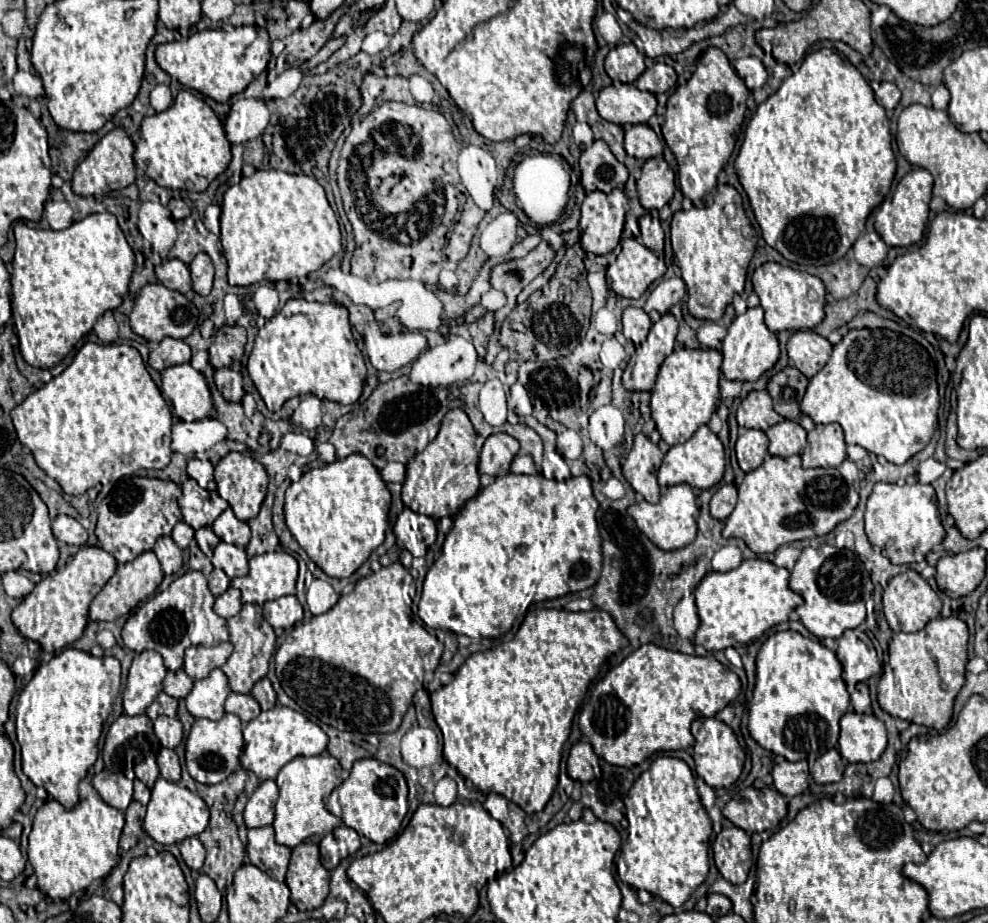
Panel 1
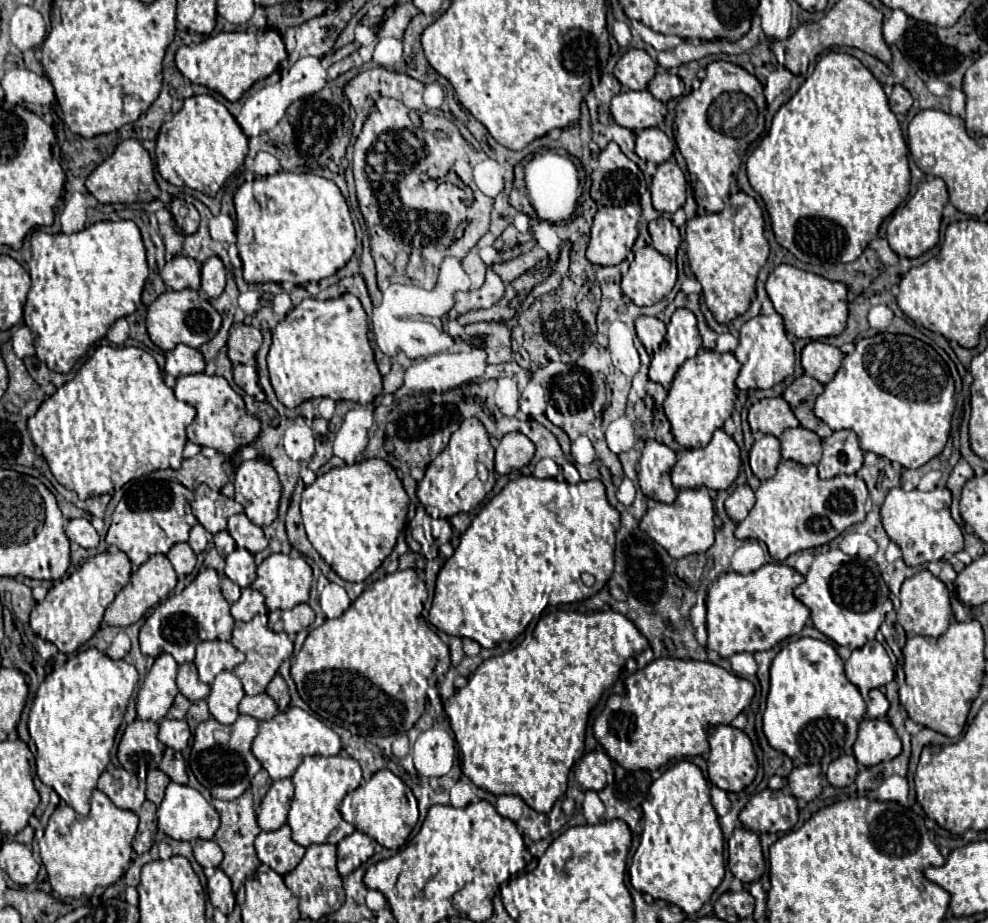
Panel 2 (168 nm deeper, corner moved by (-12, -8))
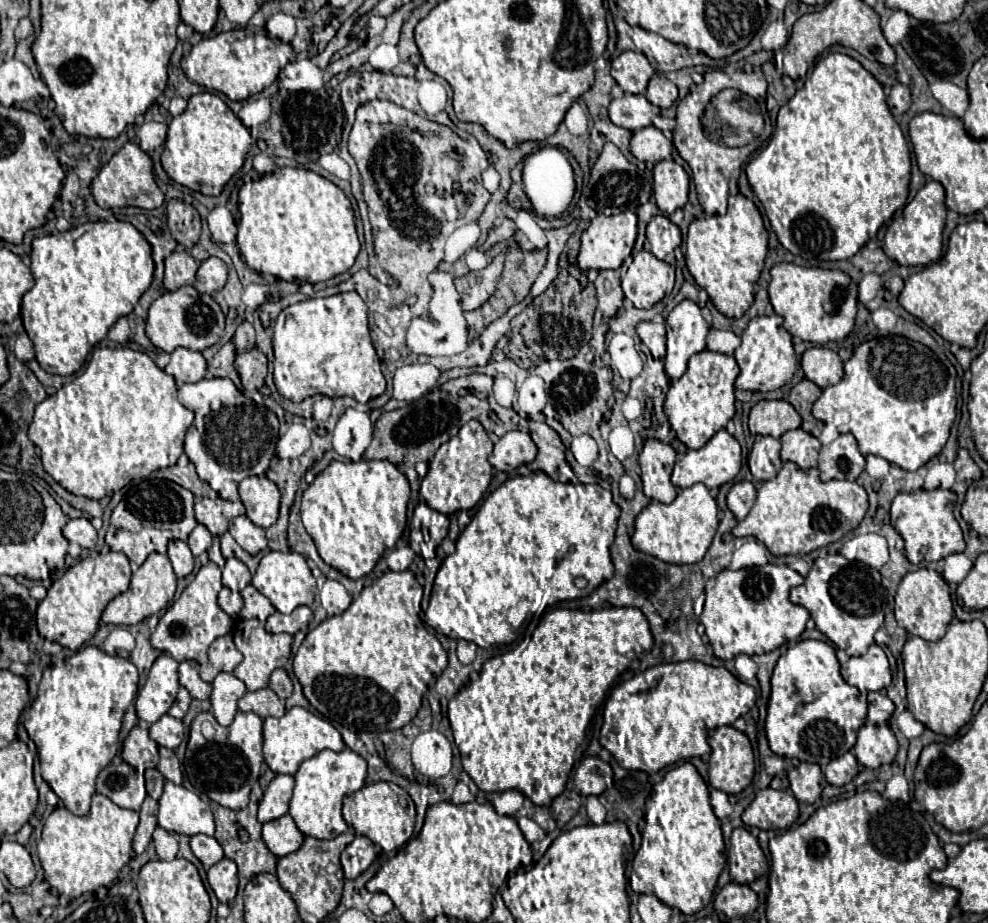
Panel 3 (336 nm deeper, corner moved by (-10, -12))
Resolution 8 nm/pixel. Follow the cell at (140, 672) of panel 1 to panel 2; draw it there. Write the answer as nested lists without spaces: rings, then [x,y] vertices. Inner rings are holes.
[[[161,654],[147,672],[137,694],[137,718],[159,722],[165,718],[175,696],[179,694],[175,676],[179,664],[171,654]]]

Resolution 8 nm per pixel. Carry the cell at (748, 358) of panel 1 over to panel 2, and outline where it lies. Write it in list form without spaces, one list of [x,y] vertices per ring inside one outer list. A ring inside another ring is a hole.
[[[759,314],[743,324],[739,330],[739,346],[735,348],[735,358],[741,362],[741,372],[737,376],[737,388],[749,390],[749,388],[773,388],[781,380],[793,374],[795,364],[795,350],[791,340],[787,338],[783,318],[779,314]]]

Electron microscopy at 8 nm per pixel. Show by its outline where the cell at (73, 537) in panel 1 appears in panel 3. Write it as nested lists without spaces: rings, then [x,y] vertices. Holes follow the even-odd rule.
[[[87,518],[69,520],[63,528],[63,536],[69,542],[81,544],[83,548],[93,548],[97,544],[97,530],[91,526],[91,522]]]

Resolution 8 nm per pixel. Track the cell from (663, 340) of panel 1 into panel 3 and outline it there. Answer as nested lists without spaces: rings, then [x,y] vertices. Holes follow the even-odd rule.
[[[679,302],[665,320],[667,326],[667,356],[665,374],[671,382],[681,378],[687,370],[687,362],[695,352],[705,350],[705,336],[711,324],[705,320],[703,310],[691,302]]]

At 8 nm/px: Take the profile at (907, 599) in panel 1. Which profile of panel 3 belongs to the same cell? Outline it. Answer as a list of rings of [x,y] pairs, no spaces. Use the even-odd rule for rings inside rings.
[[[927,568],[905,574],[895,596],[895,618],[897,624],[911,636],[919,636],[923,640],[939,640],[945,636],[945,630],[953,618],[953,604],[947,582],[941,578],[941,574]]]

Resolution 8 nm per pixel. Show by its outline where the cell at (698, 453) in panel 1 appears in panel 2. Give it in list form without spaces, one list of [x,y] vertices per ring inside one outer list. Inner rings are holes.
[[[715,430],[713,440],[705,448],[687,450],[685,454],[679,456],[677,464],[671,470],[671,480],[673,480],[675,490],[699,488],[699,486],[707,486],[709,490],[727,490],[735,482],[735,478],[739,474],[739,468],[741,468],[739,446],[723,430]]]

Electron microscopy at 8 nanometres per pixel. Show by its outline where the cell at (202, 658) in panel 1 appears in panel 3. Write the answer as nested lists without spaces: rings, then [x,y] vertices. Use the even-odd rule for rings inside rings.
[[[231,634],[227,636],[221,636],[217,638],[211,646],[209,646],[209,652],[207,652],[207,662],[201,664],[199,668],[199,676],[201,680],[205,682],[213,682],[213,678],[219,674],[219,672],[233,672],[235,666],[241,662],[241,652],[235,648],[233,644],[233,638]]]

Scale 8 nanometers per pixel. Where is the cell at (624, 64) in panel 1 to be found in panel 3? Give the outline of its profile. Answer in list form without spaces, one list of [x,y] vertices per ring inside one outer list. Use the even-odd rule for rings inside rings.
[[[627,50],[611,62],[611,76],[629,94],[643,94],[653,72],[653,66],[641,52]]]

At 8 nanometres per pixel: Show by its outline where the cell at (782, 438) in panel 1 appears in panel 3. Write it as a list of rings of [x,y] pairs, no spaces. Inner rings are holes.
[[[801,428],[789,430],[781,436],[781,460],[795,462],[799,468],[815,468],[817,466],[817,454],[819,454],[821,442],[803,432]]]

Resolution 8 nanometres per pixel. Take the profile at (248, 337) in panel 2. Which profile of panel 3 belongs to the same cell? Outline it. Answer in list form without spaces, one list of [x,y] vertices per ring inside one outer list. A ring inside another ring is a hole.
[[[243,322],[237,326],[235,330],[235,336],[233,336],[233,344],[235,344],[235,350],[237,354],[241,352],[249,352],[255,348],[255,330],[249,322]]]

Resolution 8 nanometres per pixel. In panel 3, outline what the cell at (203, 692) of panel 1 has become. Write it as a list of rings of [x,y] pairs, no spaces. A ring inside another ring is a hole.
[[[221,672],[213,682],[211,712],[221,726],[229,726],[237,714],[237,700],[247,692],[245,684],[229,672]]]

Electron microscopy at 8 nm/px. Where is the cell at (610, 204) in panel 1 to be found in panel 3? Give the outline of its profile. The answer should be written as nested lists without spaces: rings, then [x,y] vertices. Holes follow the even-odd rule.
[[[625,210],[617,216],[599,214],[597,218],[591,220],[589,228],[581,236],[581,250],[577,256],[577,264],[581,270],[619,268],[623,260],[631,254],[635,238],[637,238],[637,214],[633,210]]]

